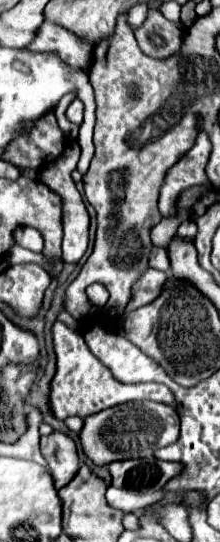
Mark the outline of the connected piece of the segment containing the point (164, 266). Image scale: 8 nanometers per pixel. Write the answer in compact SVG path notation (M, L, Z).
M153 245L151 249L151 255L149 255L149 267L153 269L161 269L161 271L169 271L169 257L167 257L167 251Z

